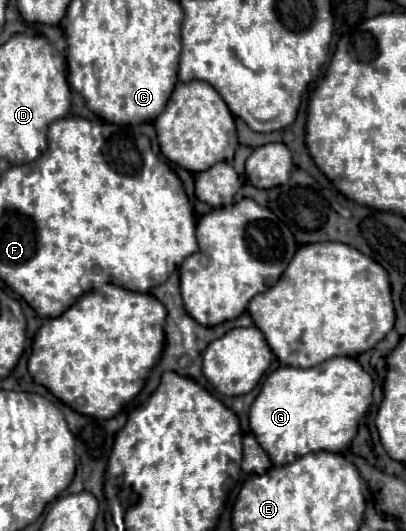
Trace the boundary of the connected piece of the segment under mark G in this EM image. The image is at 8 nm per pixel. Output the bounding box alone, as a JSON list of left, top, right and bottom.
[249,357,373,465]

